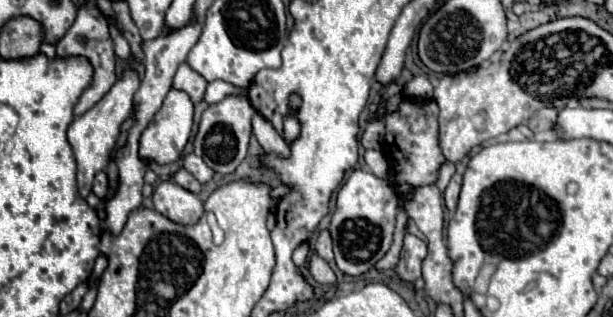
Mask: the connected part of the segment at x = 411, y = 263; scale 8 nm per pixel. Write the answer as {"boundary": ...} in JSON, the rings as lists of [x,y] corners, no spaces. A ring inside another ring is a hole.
{"boundary":[[[404,234],[400,262],[396,264],[394,272],[398,274],[400,280],[414,282],[414,280],[418,280],[422,276],[420,266],[422,266],[424,258],[426,258],[426,242],[416,238],[414,234]]]}

